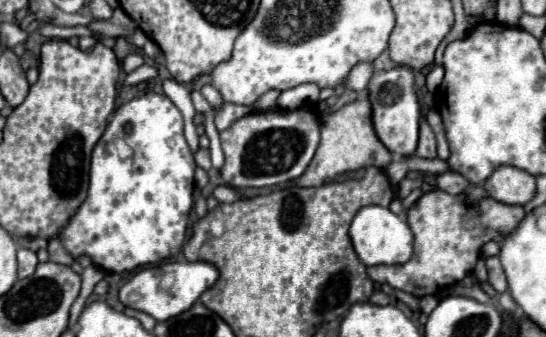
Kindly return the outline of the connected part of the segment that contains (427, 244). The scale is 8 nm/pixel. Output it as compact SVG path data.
M444 190L426 192L408 210L408 226L414 234L412 258L398 266L370 266L368 276L376 284L390 284L394 290L410 292L418 298L438 294L474 270L484 242L502 242L502 234L510 234L524 216L526 212L522 206L502 204L492 198L484 198L478 208L468 208L464 204L464 196L452 196Z

